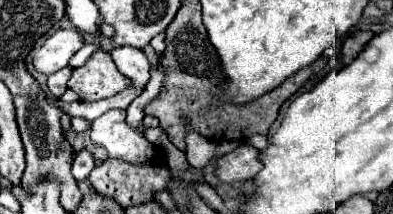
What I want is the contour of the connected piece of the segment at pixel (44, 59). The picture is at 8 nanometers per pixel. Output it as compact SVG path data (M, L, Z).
M57 30L33 52L33 68L41 74L53 74L69 64L69 58L83 46L83 34L77 30Z

